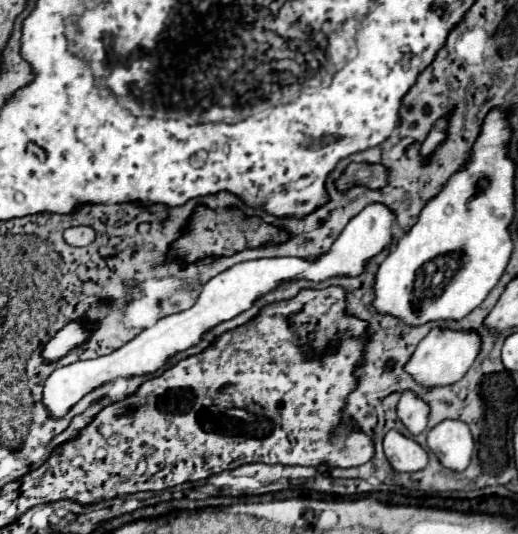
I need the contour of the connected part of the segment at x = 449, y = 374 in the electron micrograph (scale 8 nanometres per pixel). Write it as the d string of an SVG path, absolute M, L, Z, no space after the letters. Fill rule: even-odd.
M431 329L429 335L417 345L411 359L405 363L405 371L425 389L453 385L463 379L467 369L473 365L479 353L481 339L475 331L451 331L451 329Z

